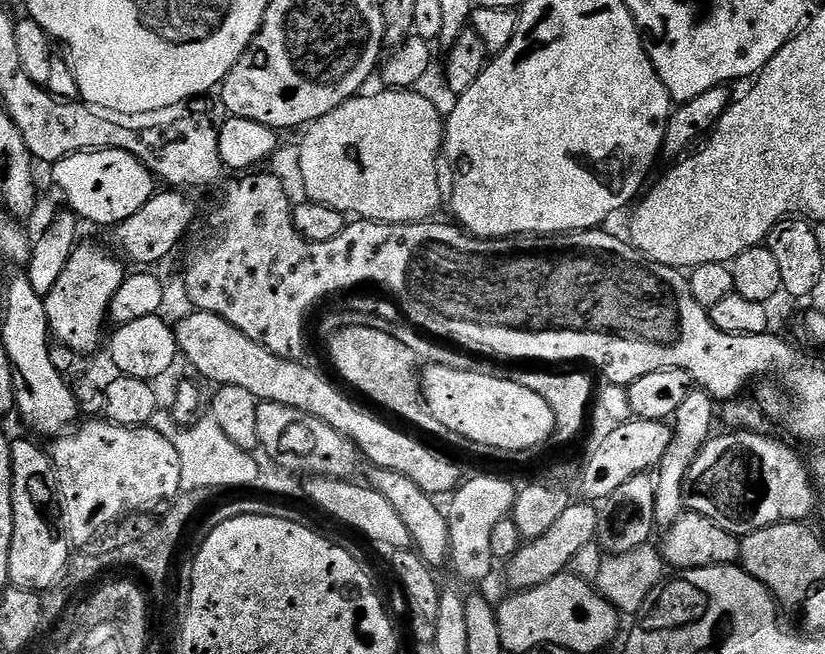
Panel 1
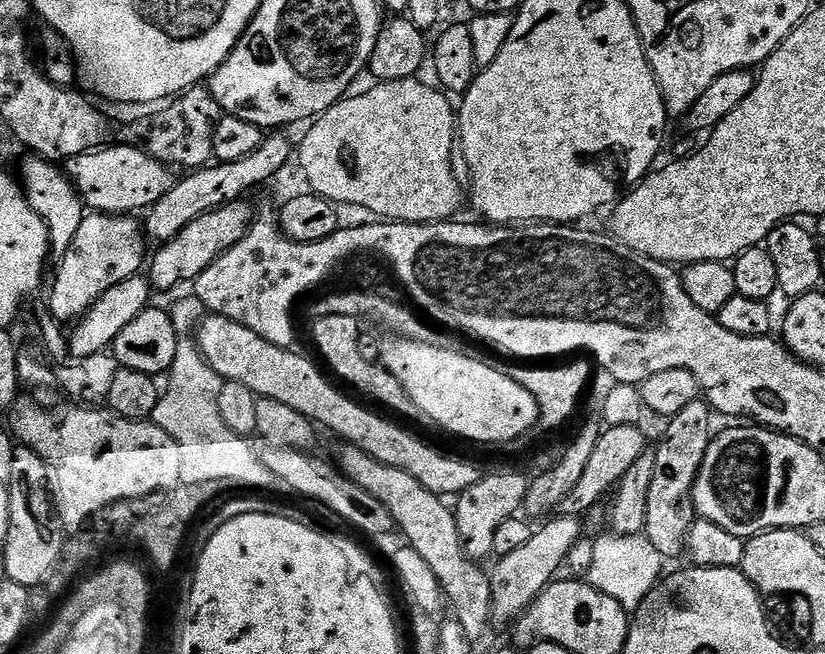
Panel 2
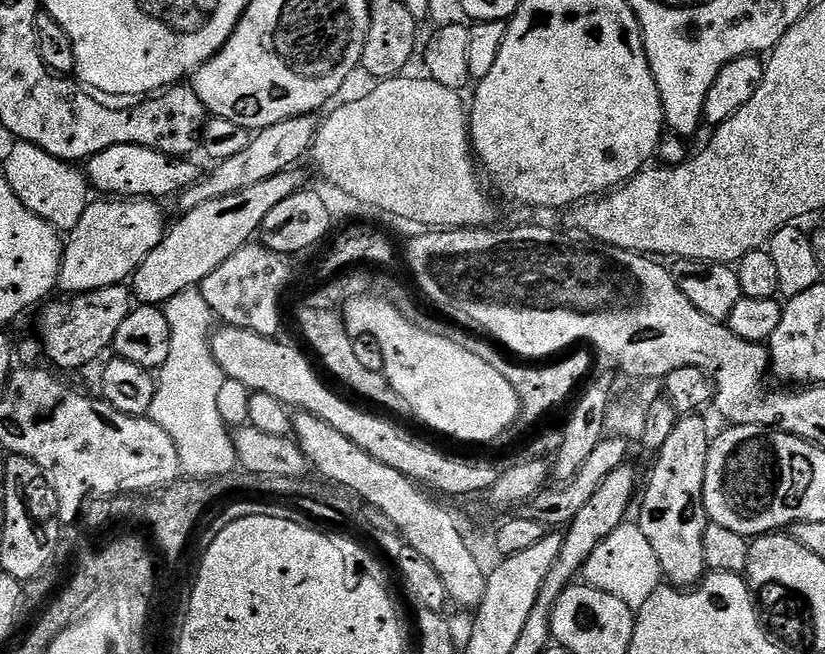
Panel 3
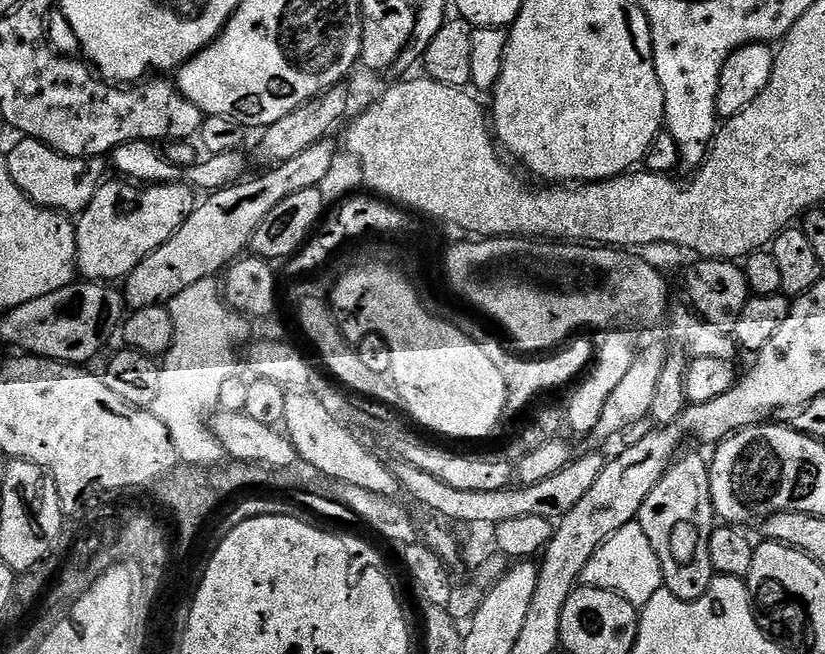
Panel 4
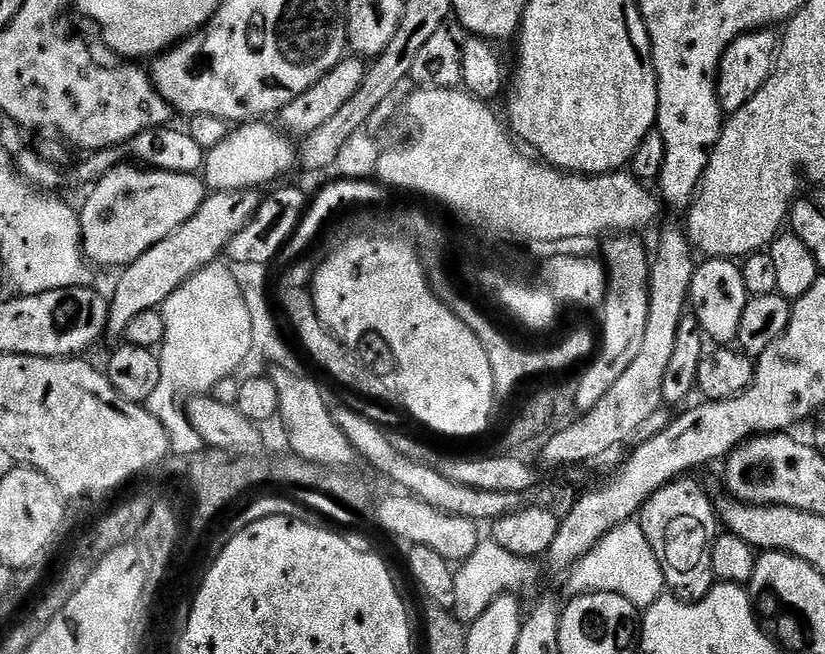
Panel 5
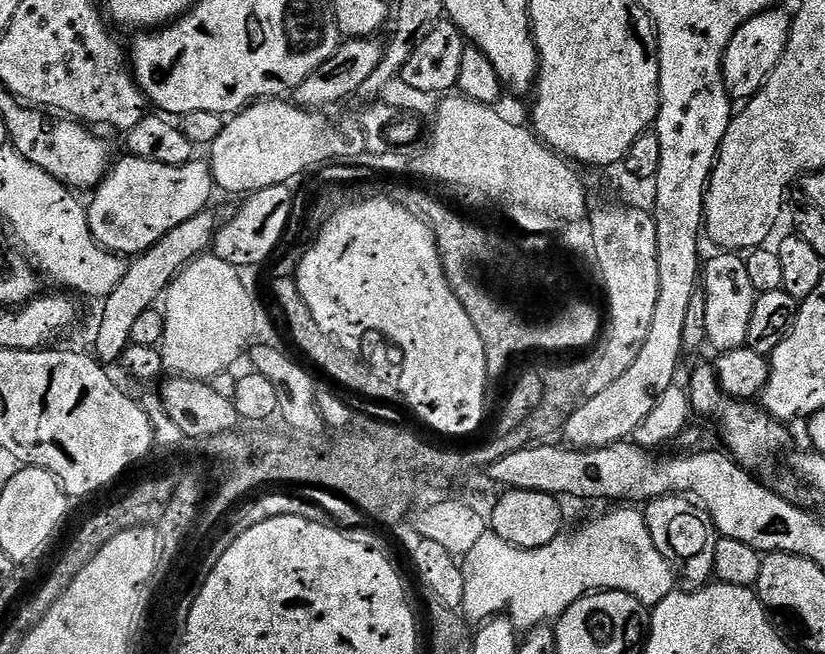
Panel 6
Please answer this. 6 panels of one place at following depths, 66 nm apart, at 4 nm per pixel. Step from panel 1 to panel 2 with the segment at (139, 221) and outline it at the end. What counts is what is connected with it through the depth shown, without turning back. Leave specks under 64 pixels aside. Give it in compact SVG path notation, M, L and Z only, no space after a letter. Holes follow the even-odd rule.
M268 134L254 150L254 154L246 154L246 158L238 158L238 162L209 163L207 166L192 170L185 178L177 179L176 185L170 190L170 194L163 196L153 208L147 209L148 224L146 220L146 236L149 241L163 242L172 240L194 218L206 214L211 208L217 208L223 204L229 204L241 199L251 188L256 188L259 184L264 184L267 180L272 180L288 164L288 159L293 159L294 144L291 144L284 134Z

